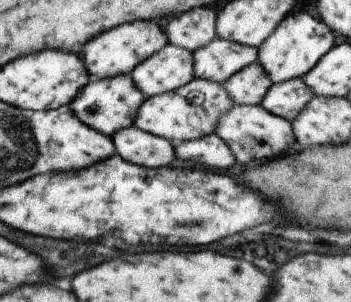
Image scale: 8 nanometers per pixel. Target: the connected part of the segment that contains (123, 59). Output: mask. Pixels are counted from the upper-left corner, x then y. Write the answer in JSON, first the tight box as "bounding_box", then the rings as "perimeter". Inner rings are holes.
{"bounding_box":[79,21,168,79],"perimeter":[[[133,21],[121,27],[115,27],[99,37],[91,39],[79,57],[85,62],[85,67],[92,79],[110,78],[123,74],[130,74],[137,65],[154,53],[162,50],[168,44],[164,29],[153,21]]]}

